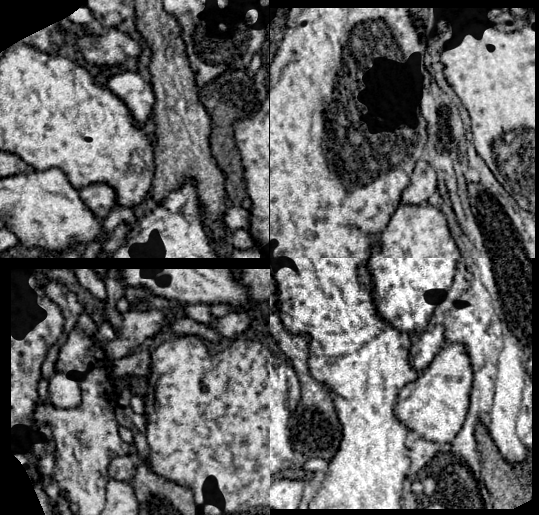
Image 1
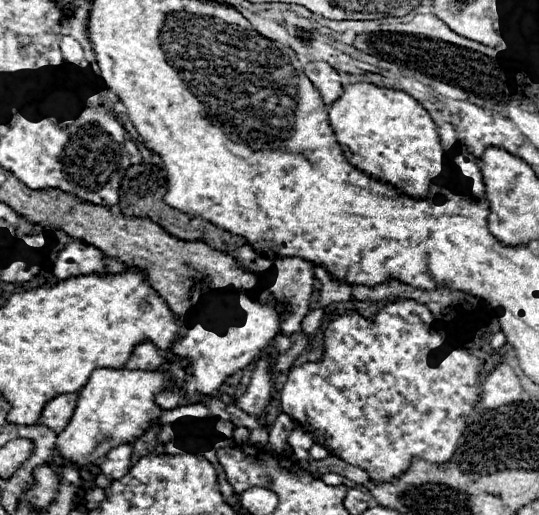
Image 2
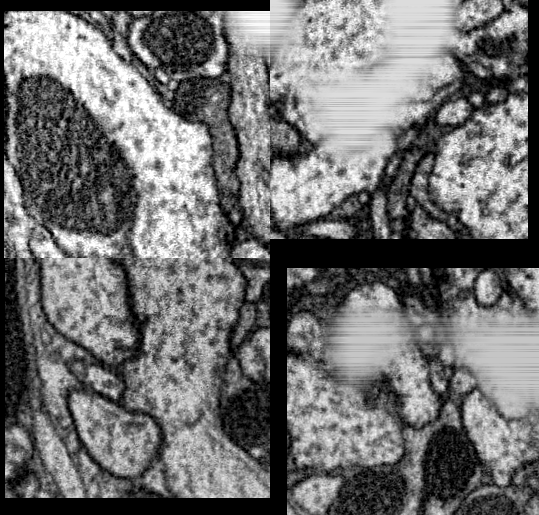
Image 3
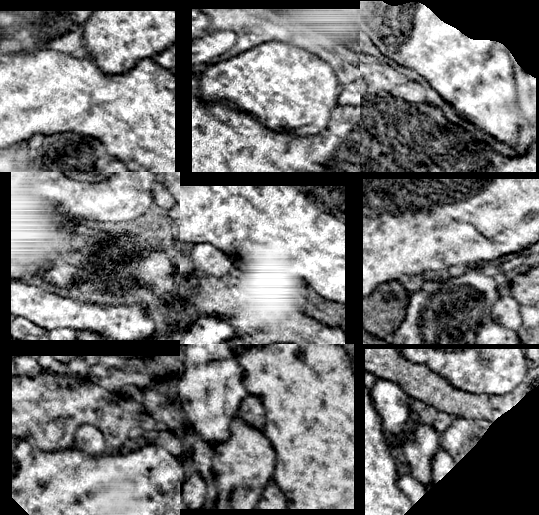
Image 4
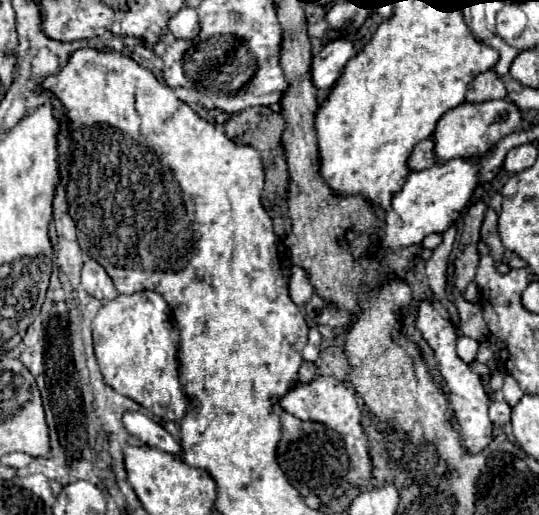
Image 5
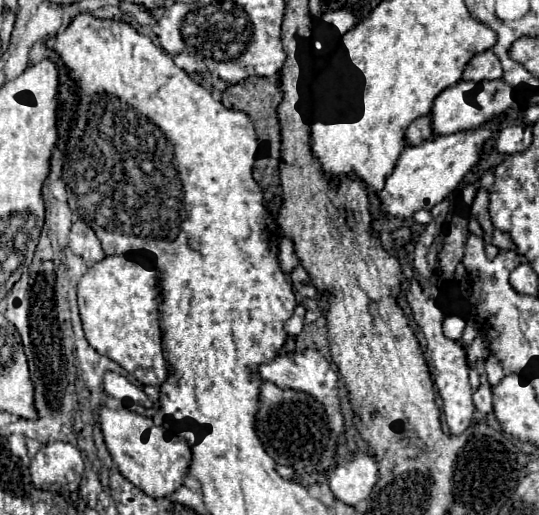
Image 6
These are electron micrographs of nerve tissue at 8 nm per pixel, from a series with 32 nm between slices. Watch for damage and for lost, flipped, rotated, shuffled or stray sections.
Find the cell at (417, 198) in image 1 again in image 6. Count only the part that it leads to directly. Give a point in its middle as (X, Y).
(84, 243)

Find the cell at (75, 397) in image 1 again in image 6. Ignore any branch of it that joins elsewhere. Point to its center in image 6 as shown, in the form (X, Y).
(523, 280)

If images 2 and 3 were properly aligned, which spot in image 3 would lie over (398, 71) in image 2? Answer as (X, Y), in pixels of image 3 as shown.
(23, 289)

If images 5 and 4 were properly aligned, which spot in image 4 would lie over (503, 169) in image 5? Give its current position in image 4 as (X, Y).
(194, 472)

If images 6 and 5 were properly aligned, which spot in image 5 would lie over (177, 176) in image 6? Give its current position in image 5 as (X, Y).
(185, 210)

